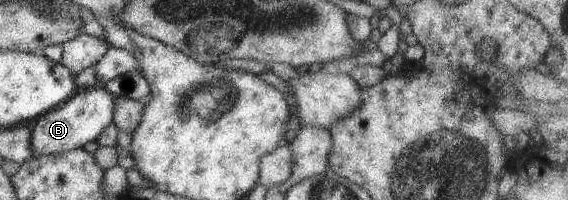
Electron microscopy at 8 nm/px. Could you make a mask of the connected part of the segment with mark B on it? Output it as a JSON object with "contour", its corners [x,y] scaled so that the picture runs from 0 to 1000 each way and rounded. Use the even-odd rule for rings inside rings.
{"contour":[[[158,435],[143,465],[134,465],[109,505],[102,530],[74,570],[53,665],[53,795],[70,775],[95,775],[95,765],[116,765],[155,705],[165,705],[173,665],[197,615],[201,575],[201,485],[187,445],[165,445]]]}

